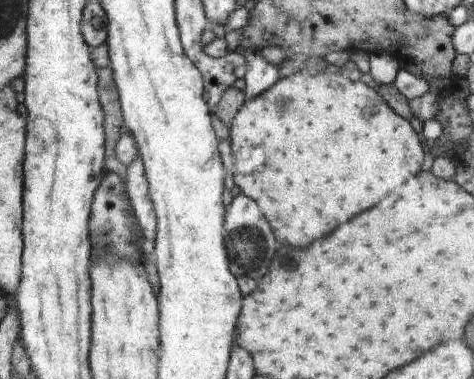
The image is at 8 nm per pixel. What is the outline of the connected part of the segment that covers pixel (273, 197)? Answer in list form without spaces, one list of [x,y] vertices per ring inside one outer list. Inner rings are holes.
[[[303,71],[294,75],[290,74],[288,77],[281,77],[276,84],[259,96],[245,100],[230,124],[229,137],[234,168],[236,168],[234,184],[240,188],[242,194],[246,194],[248,198],[254,198],[254,202],[262,202],[262,210],[266,210],[266,218],[270,218],[270,222],[274,222],[274,234],[278,234],[278,242],[288,244],[288,246],[298,246],[298,248],[308,246],[312,240],[322,240],[336,226],[344,224],[352,216],[366,212],[372,206],[380,204],[392,190],[402,186],[408,178],[417,177],[422,170],[422,158],[424,158],[424,148],[408,119],[401,118],[376,90],[368,87],[364,82],[352,82],[346,76],[342,76],[340,72],[330,74],[330,72]],[[366,108],[370,110],[368,116],[364,116]]]

